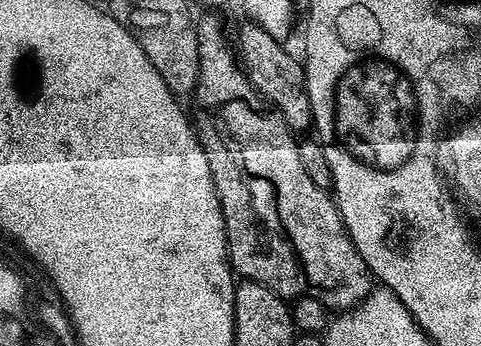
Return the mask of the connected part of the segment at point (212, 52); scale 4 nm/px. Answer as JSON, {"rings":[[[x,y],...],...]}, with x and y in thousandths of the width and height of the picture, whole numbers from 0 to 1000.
{"rings":[[[430,49],[416,72],[412,64],[410,92],[414,234],[405,243],[401,289],[414,318],[405,327],[401,358],[435,460],[435,494],[464,601],[472,737],[482,780],[499,803],[559,829],[590,864],[642,853],[663,864],[682,899],[736,893],[769,853],[775,803],[759,749],[751,749],[738,720],[694,566],[682,549],[659,540],[659,529],[634,506],[634,471],[626,471],[615,387],[601,370],[595,344],[522,249],[453,55]]]}

